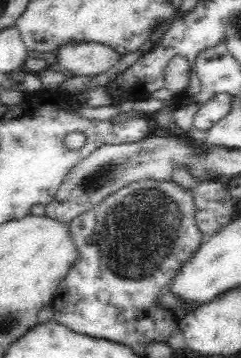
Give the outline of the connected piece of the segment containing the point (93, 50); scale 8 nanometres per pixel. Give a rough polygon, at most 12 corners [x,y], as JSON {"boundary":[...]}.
{"boundary":[[67,43],[57,61],[74,76],[107,72],[121,55],[107,45]]}

